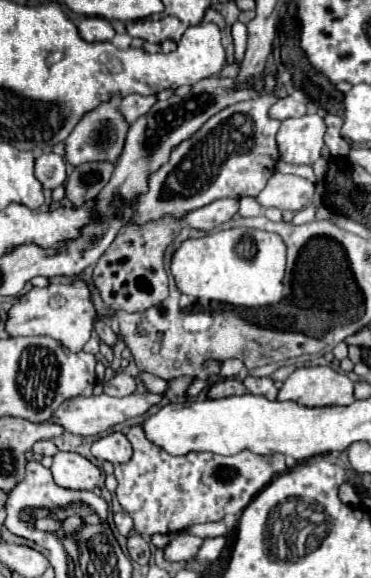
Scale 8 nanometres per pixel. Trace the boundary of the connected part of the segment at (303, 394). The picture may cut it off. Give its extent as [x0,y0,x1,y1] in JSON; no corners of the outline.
[278,366,354,406]

